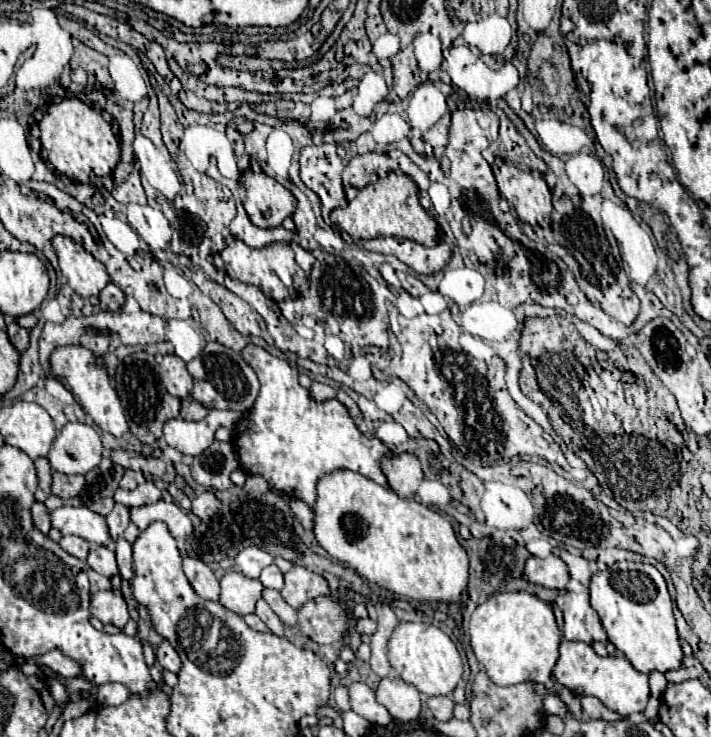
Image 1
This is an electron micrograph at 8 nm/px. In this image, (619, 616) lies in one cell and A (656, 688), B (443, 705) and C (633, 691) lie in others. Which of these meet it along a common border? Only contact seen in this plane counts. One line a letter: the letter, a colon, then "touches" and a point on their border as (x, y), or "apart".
A: touches (656, 670)
B: apart
C: touches (633, 665)

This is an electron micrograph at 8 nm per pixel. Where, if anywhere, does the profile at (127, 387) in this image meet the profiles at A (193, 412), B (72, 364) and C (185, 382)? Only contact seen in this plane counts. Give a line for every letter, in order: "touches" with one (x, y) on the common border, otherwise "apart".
A: touches (179, 408)
B: touches (123, 409)
C: touches (172, 394)

